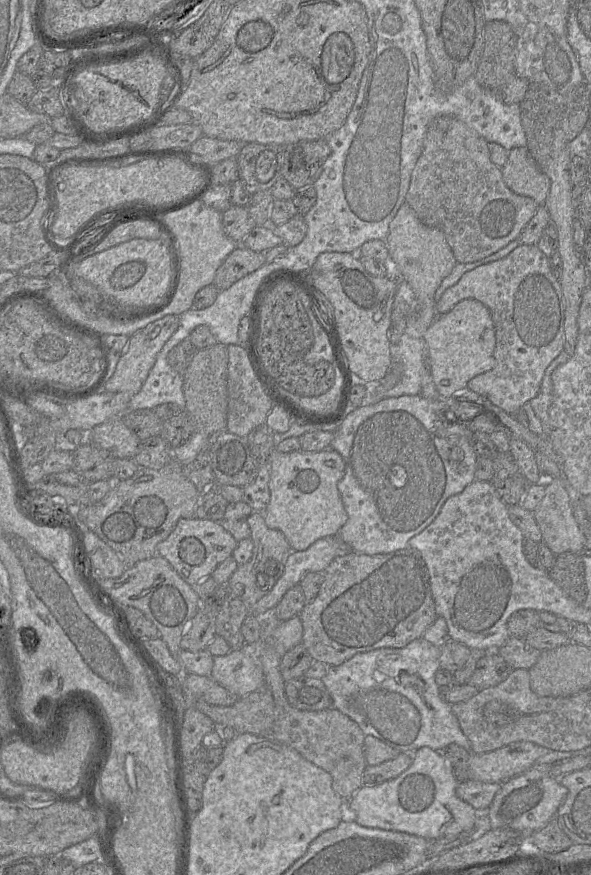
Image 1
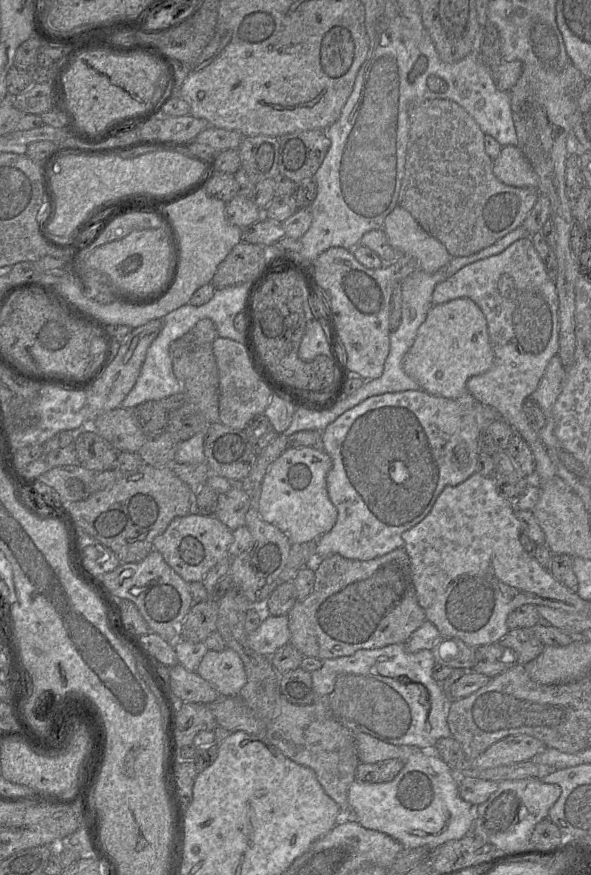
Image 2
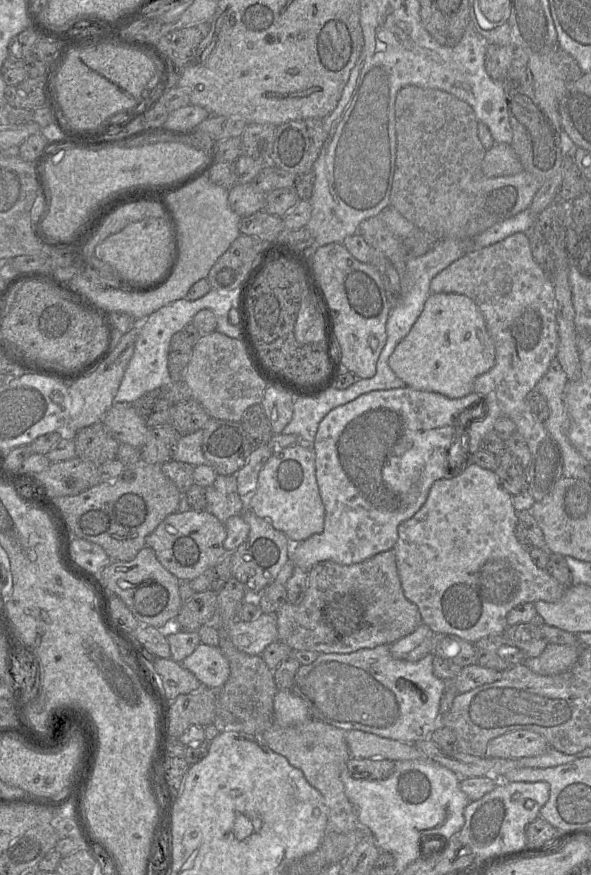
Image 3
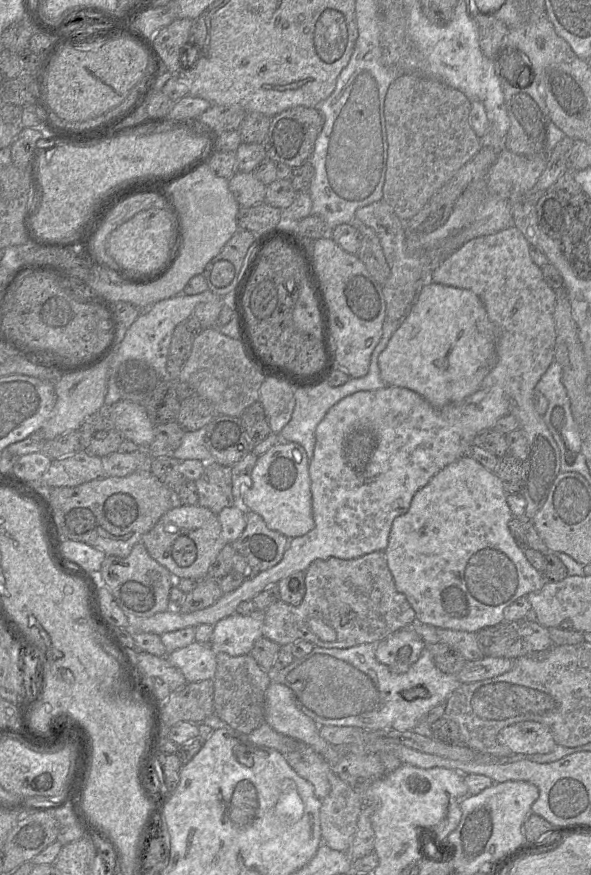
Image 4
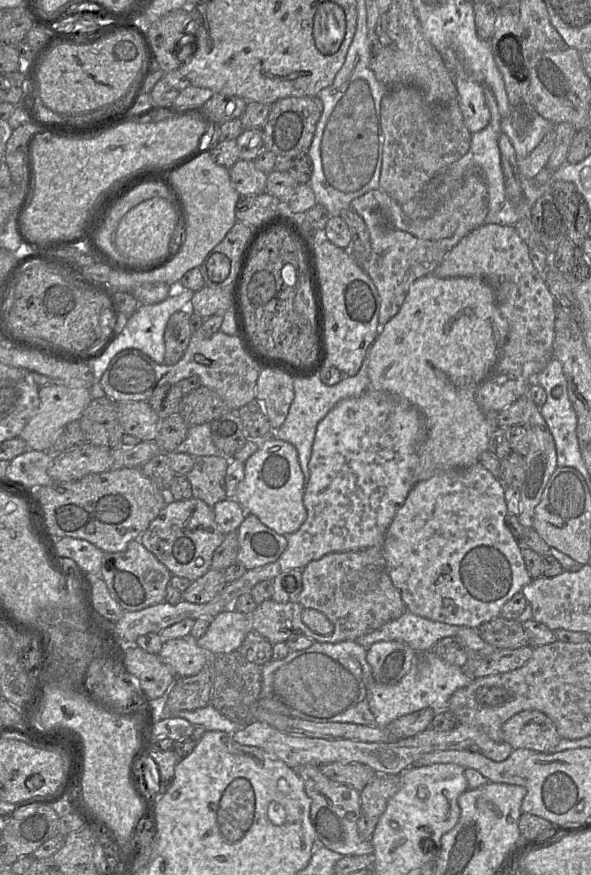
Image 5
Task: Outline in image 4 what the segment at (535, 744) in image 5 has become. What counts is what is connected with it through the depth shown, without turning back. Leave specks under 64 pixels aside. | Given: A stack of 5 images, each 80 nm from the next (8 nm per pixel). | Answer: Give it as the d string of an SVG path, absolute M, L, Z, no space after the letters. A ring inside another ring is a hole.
M534 721L518 722L503 728L498 733L497 741L507 746L513 754L547 754L557 745L548 727Z

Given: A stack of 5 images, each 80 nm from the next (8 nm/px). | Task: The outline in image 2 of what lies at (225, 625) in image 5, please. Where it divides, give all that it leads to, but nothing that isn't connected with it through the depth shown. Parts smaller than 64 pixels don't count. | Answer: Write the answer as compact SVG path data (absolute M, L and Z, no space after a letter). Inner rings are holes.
M269 615L259 627L246 635L247 646L254 652L271 656L279 648L289 643L288 617Z

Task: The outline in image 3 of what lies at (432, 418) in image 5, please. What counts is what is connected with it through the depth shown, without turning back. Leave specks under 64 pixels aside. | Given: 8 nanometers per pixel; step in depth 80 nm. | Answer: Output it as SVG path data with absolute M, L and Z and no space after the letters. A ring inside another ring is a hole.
M430 293L422 313L388 362L406 387L457 399L474 392L475 379L494 366L495 347L484 316L471 298L456 293Z

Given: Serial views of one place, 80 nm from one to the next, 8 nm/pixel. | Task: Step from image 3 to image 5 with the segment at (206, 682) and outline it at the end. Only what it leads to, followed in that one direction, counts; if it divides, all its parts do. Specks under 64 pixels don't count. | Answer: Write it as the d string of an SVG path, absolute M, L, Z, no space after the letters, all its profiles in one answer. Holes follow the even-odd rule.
M189 634L164 642L158 656L176 677L187 677L198 674L215 654L198 646L196 639Z

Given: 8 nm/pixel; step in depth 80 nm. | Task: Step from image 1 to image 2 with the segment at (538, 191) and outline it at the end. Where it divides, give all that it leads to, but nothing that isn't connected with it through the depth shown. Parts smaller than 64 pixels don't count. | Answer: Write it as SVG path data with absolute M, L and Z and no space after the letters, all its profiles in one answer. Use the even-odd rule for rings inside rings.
M502 146L499 156L493 160L493 172L506 185L538 188L538 176L517 146Z

